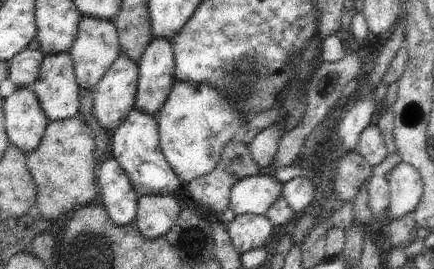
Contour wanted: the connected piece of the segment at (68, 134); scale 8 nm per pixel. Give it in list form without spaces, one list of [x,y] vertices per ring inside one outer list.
[[[81,115],[68,120],[49,121],[42,142],[36,150],[26,154],[26,166],[36,183],[35,215],[39,222],[58,220],[70,216],[76,206],[86,206],[96,198],[99,191],[94,158],[96,150],[94,132]]]

